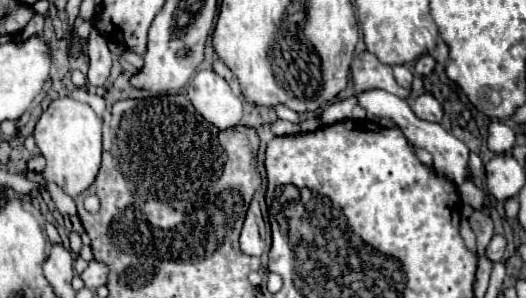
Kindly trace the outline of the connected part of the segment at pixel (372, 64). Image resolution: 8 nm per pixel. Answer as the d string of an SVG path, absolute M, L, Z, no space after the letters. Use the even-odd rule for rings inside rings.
M362 52L360 56L354 58L352 80L354 80L356 90L360 90L360 92L376 88L376 90L386 90L402 100L408 100L408 96L410 96L410 90L396 84L392 68L382 64L380 60L376 60L376 56L370 52Z

